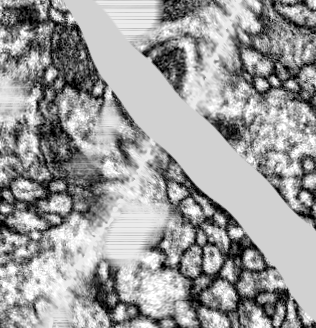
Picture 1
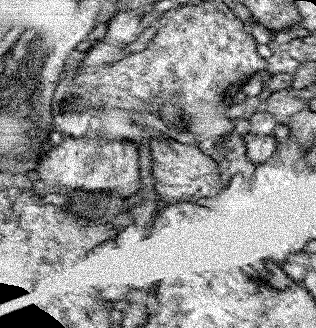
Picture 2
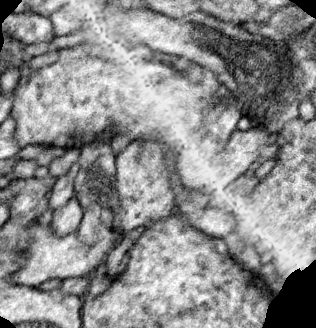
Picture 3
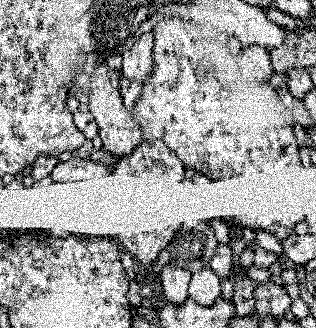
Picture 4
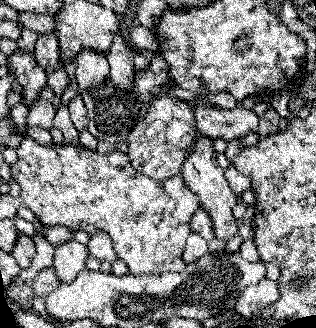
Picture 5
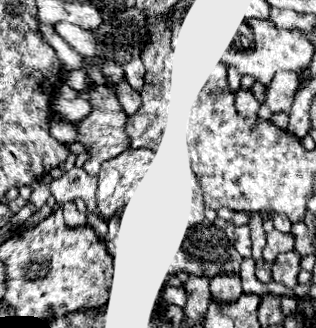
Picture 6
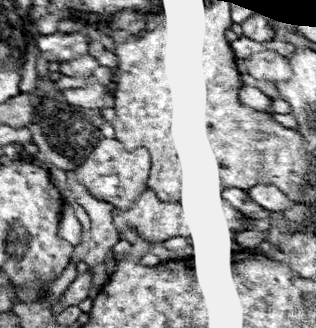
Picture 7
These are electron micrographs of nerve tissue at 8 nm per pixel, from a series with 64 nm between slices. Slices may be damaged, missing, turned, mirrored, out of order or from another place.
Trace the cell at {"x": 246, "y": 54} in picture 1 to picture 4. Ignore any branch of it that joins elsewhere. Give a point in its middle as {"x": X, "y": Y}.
{"x": 255, "y": 67}

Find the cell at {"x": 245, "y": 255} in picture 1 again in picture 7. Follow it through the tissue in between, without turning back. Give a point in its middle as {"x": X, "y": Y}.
{"x": 82, "y": 66}

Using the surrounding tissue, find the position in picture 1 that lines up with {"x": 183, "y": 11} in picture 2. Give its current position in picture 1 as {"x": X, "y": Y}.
{"x": 298, "y": 104}

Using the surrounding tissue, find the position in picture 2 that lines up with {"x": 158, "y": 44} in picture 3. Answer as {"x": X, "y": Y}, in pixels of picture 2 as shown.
{"x": 85, "y": 29}

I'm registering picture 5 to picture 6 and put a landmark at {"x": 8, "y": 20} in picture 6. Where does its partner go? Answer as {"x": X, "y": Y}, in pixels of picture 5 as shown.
{"x": 302, "y": 269}

